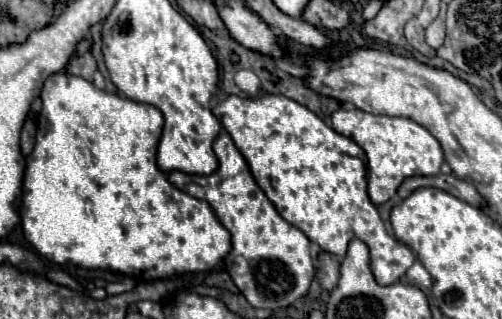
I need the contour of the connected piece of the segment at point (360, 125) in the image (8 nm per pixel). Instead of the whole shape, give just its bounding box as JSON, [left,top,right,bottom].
[332,109,444,205]

